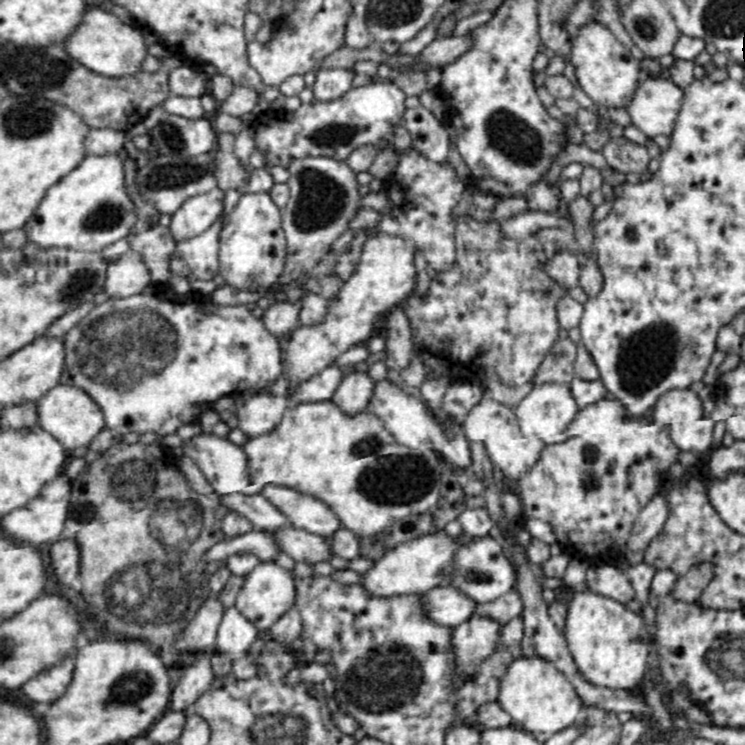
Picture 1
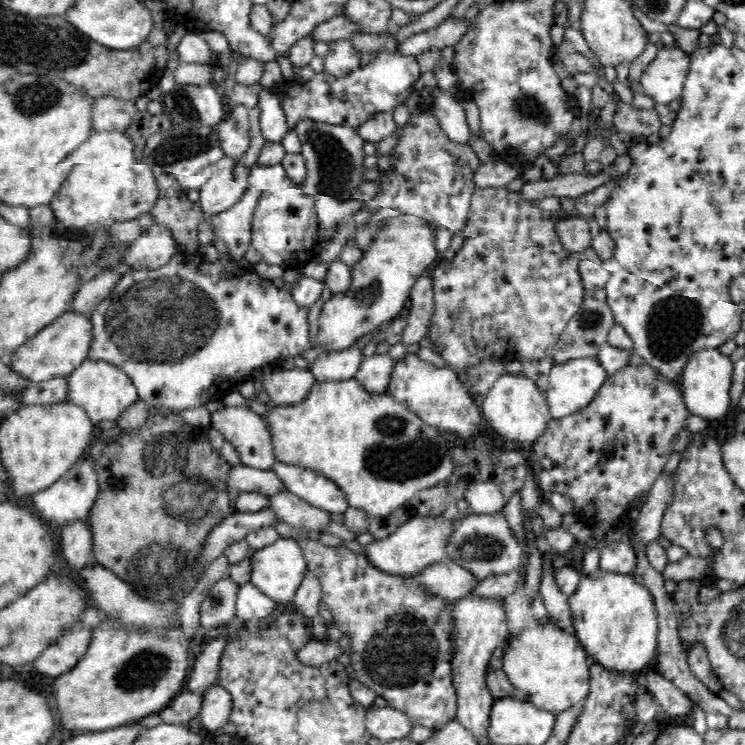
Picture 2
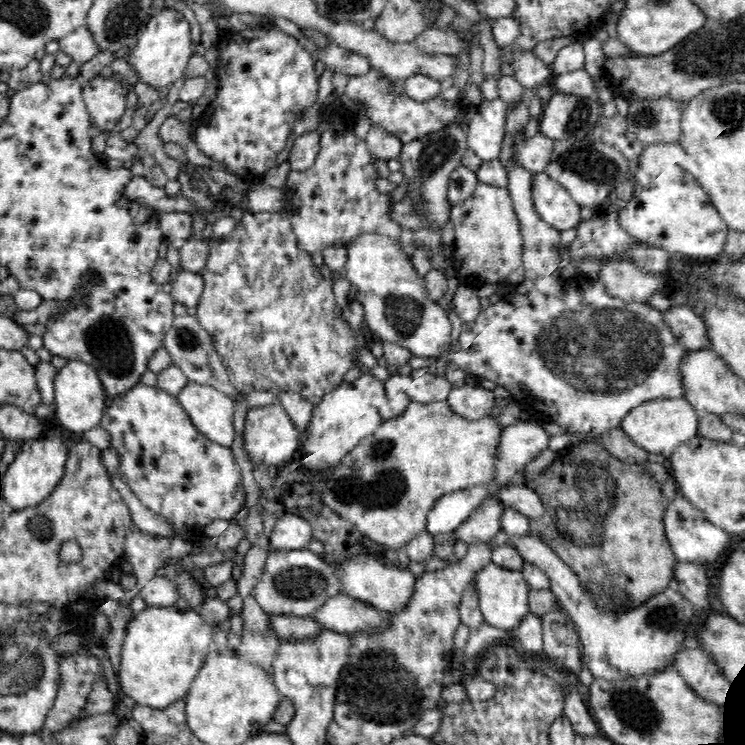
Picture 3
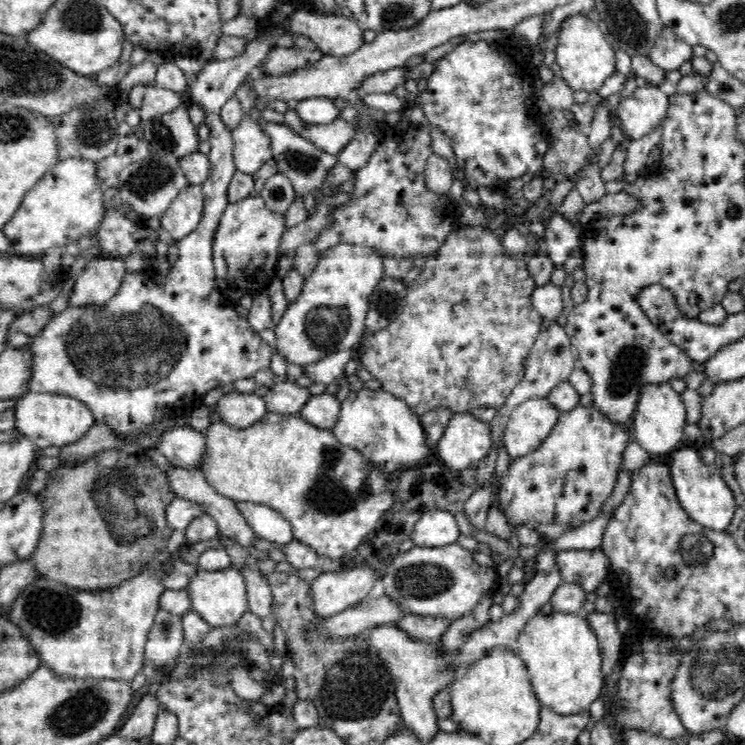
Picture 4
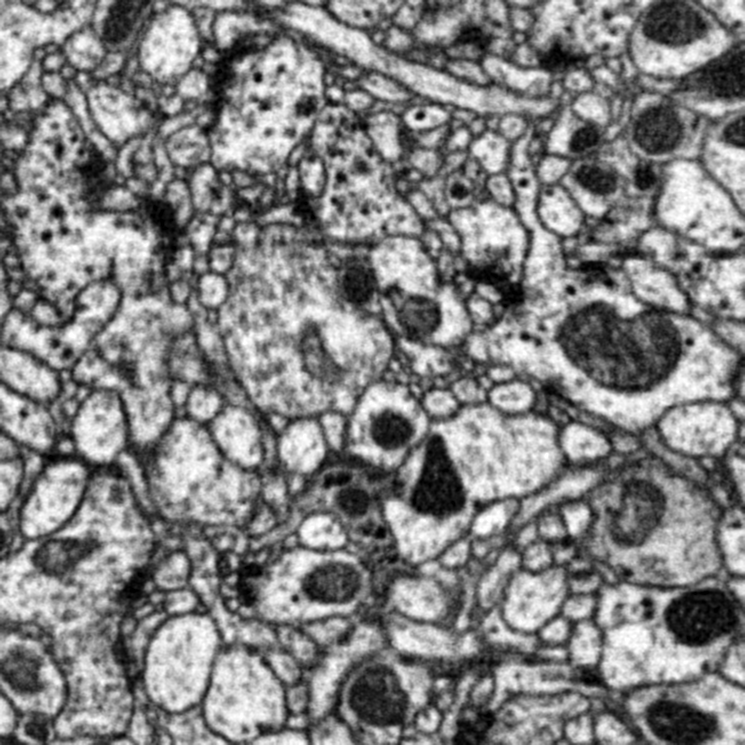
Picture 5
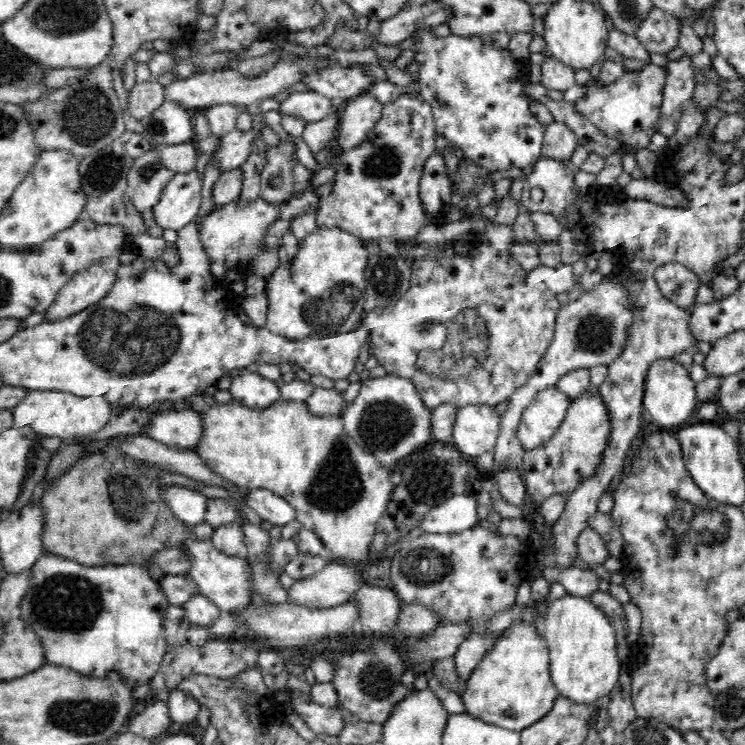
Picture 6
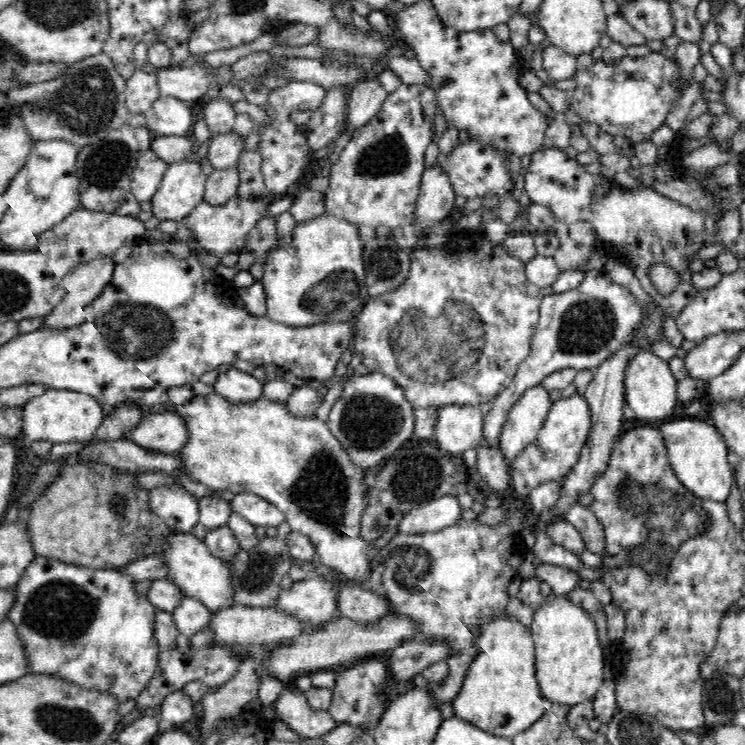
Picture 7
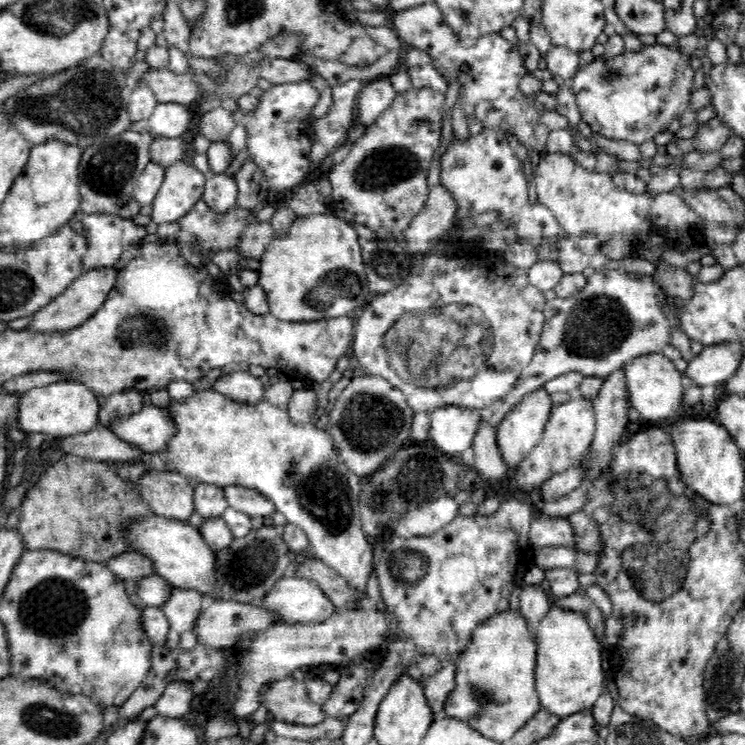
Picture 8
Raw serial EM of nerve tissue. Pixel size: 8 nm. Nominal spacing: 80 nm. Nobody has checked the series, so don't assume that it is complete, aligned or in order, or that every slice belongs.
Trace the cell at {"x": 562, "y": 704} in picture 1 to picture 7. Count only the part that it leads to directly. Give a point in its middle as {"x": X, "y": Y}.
{"x": 505, "y": 692}

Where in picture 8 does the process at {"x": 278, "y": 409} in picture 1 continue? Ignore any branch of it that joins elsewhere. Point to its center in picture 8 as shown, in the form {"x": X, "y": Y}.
{"x": 242, "y": 387}

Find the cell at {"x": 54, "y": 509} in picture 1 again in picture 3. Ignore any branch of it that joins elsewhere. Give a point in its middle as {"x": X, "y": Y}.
{"x": 690, "y": 538}

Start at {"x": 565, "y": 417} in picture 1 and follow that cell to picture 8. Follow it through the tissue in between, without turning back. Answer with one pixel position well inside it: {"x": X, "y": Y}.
{"x": 518, "y": 435}

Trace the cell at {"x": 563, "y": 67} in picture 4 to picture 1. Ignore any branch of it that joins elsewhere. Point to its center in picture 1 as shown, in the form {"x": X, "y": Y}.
{"x": 608, "y": 74}

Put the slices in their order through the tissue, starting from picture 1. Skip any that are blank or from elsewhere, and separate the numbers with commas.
1, 2, 3, 4, 5, 6, 7, 8

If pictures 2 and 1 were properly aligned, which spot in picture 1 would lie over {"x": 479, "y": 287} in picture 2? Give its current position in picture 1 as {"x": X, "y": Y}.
{"x": 451, "y": 314}

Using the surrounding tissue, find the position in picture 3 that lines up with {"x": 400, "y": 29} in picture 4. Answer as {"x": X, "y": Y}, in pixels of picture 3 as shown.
{"x": 346, "y": 11}

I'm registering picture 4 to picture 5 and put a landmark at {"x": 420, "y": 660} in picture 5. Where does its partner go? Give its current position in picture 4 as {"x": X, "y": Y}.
{"x": 312, "y": 651}

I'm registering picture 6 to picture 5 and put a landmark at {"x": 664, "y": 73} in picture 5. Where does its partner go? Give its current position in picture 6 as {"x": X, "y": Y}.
{"x": 84, "y": 64}

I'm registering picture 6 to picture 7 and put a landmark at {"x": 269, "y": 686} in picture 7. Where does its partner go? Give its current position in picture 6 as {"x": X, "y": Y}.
{"x": 272, "y": 679}

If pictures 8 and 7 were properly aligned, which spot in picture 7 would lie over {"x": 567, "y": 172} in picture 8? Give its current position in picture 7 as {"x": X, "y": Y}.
{"x": 560, "y": 167}

